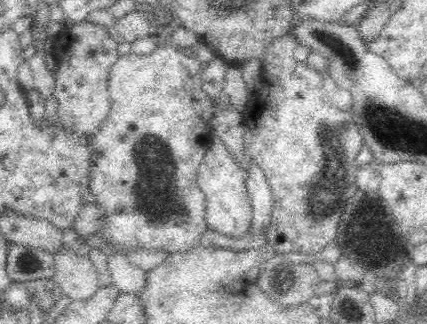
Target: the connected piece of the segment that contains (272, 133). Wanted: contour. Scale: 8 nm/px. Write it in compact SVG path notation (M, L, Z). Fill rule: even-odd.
M291 34L275 38L265 48L259 92L249 97L242 112L245 124L243 148L263 169L273 200L267 228L267 243L277 256L287 252L317 254L335 243L338 222L345 202L357 192L357 155L362 136L351 110L341 111L330 105L322 88L323 76L313 68L298 64L294 52L298 42Z

